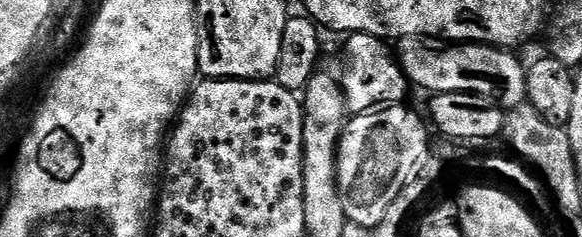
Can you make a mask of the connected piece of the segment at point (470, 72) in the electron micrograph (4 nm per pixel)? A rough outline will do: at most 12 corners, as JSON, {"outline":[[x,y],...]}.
{"outline":[[401,38],[412,87],[527,102],[528,67],[510,49]]}

